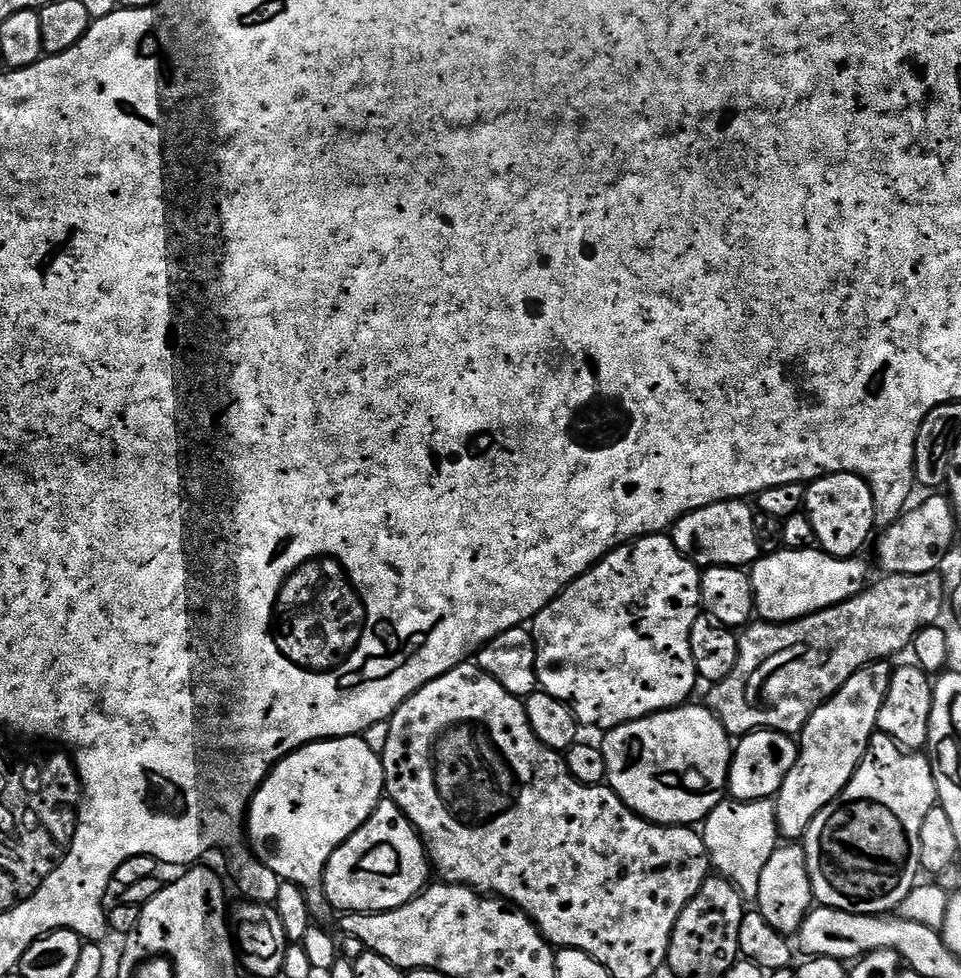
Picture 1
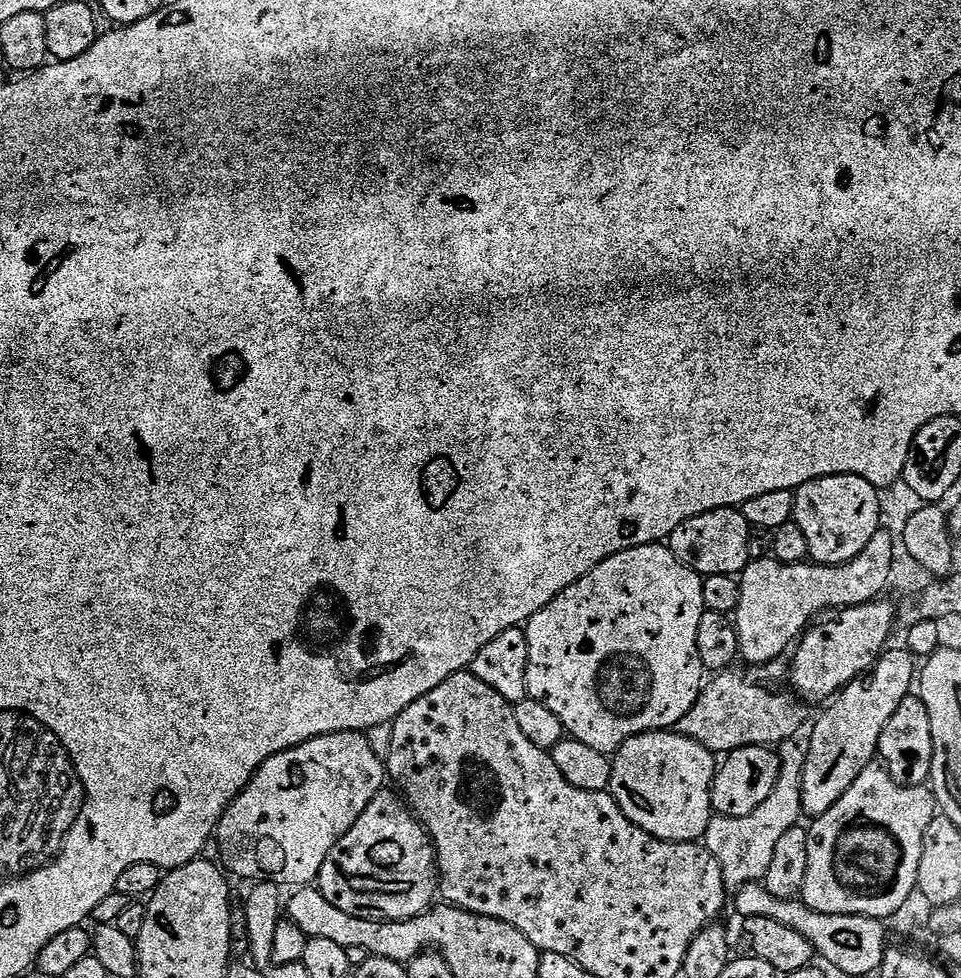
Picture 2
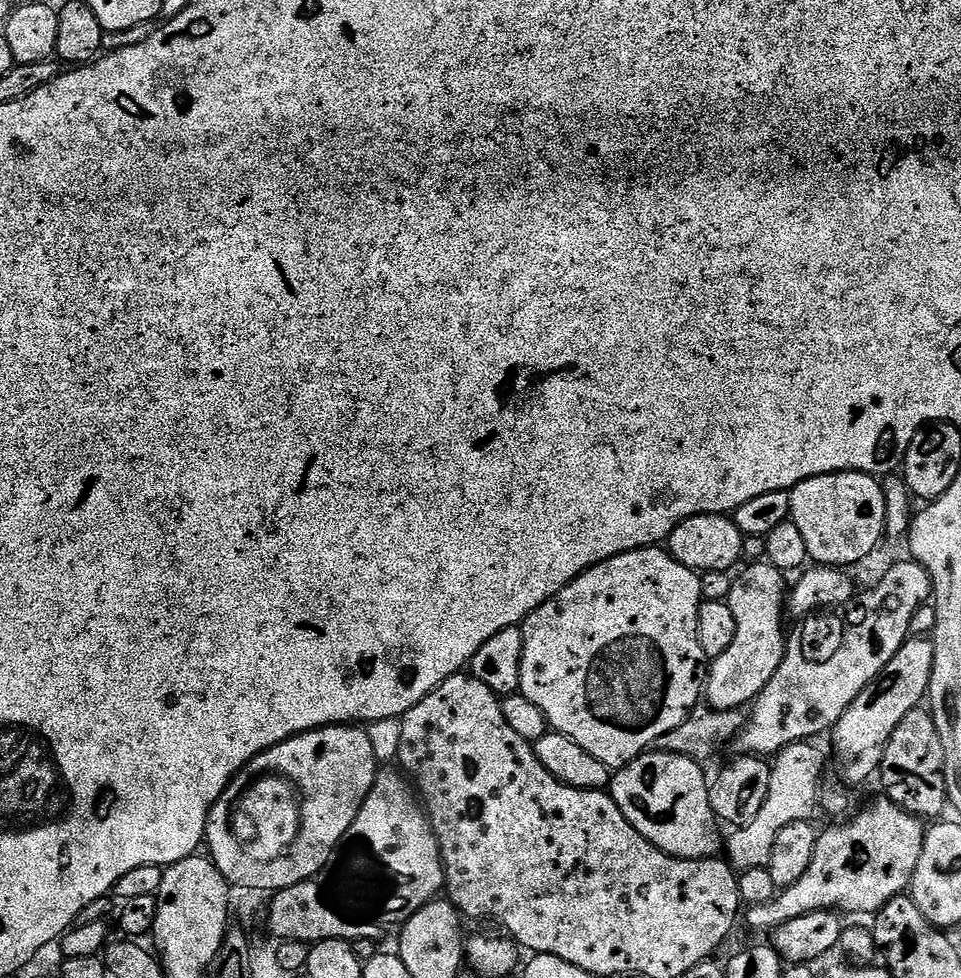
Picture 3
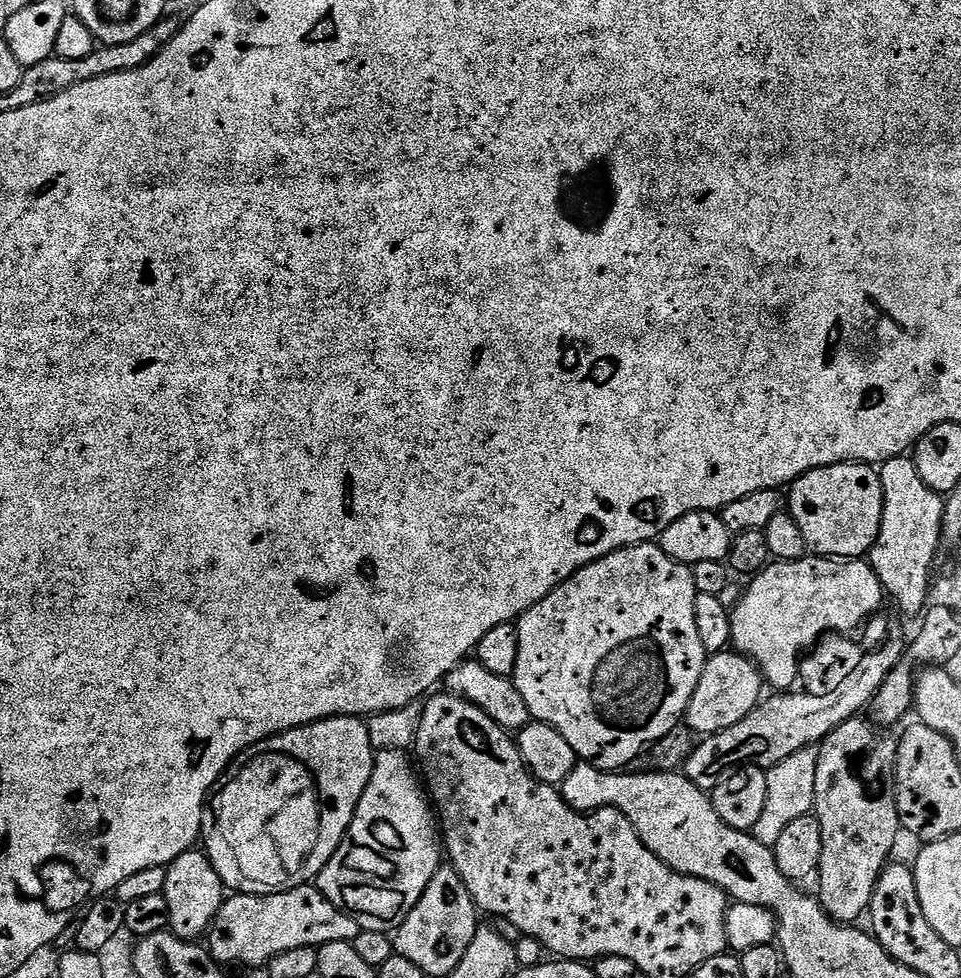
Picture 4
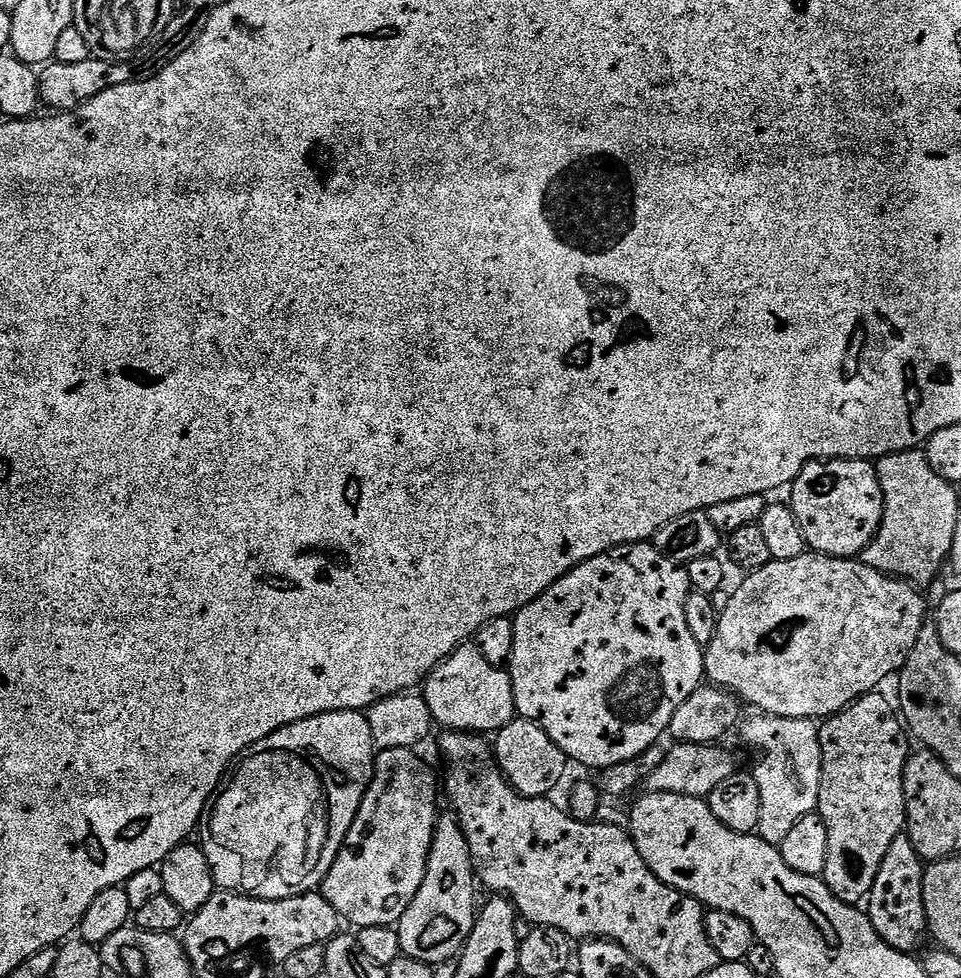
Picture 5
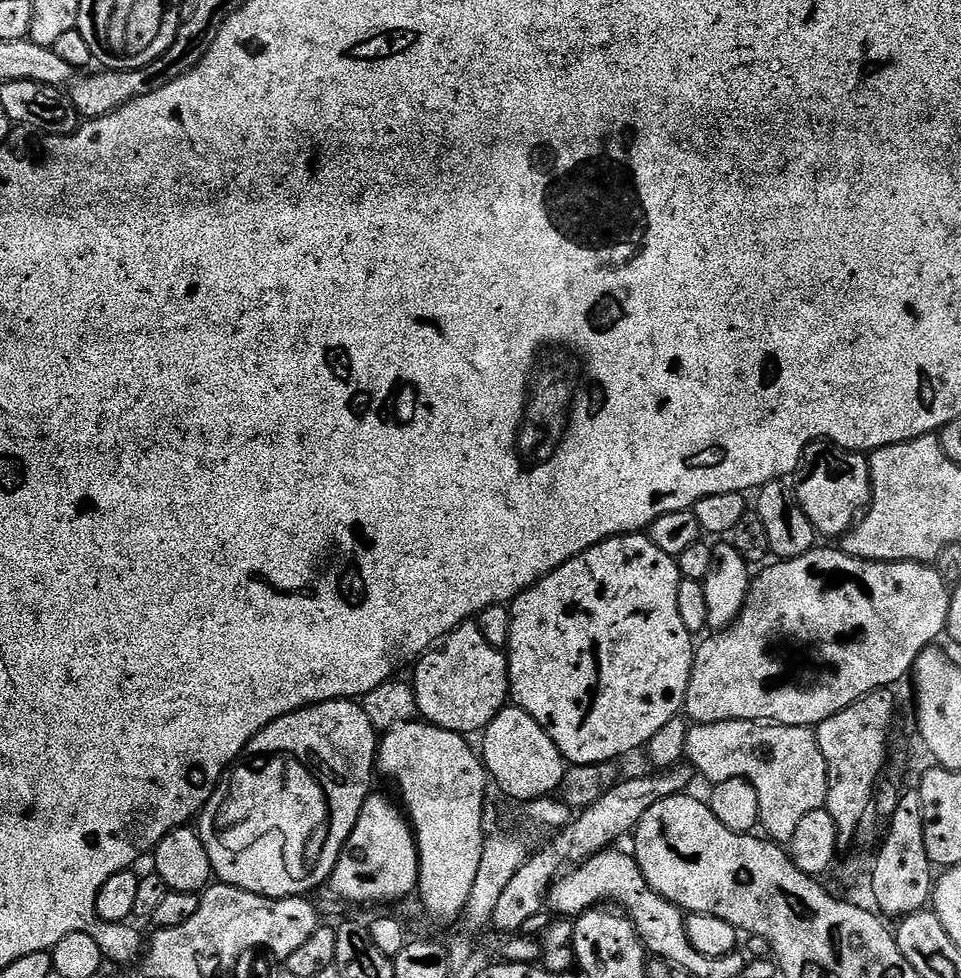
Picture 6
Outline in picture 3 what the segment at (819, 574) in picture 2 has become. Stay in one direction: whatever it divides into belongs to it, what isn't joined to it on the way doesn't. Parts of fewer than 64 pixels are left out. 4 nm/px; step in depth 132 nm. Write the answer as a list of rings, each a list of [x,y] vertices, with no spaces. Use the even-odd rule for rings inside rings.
[[[771,566],[757,567],[755,572],[756,576],[737,575],[732,581],[726,602],[730,610],[734,610],[738,634],[734,634],[734,642],[726,649],[726,654],[711,661],[706,672],[706,704],[718,712],[731,712],[751,705],[768,680],[774,678],[786,651],[786,635],[780,629],[786,617],[785,577]]]

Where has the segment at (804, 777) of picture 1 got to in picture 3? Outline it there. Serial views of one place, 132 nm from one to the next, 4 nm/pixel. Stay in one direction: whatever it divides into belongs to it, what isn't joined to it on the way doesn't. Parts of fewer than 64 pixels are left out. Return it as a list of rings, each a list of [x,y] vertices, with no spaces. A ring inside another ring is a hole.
[[[913,635],[904,641],[898,654],[890,658],[886,670],[838,718],[830,739],[836,743],[836,752],[844,763],[844,776],[852,784],[860,784],[868,775],[875,773],[880,766],[880,755],[888,745],[890,734],[915,708],[925,703],[930,686],[931,671],[934,668],[934,646],[931,639],[923,635]]]

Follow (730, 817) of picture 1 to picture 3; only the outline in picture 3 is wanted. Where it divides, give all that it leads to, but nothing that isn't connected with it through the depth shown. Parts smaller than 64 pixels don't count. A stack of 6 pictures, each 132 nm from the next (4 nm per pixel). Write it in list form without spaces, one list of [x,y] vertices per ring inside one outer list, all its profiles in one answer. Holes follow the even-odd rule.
[[[816,742],[791,744],[776,753],[770,767],[770,790],[766,794],[766,802],[762,802],[762,810],[754,814],[748,824],[741,824],[726,836],[726,859],[733,868],[747,870],[749,868],[767,868],[770,854],[774,854],[774,841],[778,834],[790,822],[811,821],[812,815],[818,812],[818,801],[822,796],[820,779],[824,776],[824,752]]]

